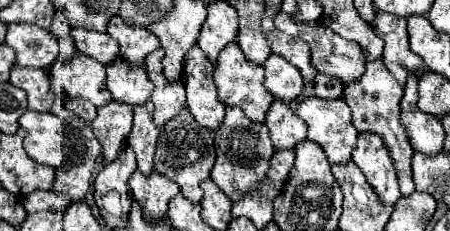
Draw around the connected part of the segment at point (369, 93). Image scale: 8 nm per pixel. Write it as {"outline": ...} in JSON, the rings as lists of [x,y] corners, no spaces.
{"outline":[[[381,59],[369,61],[365,65],[363,77],[359,81],[353,81],[353,85],[345,85],[343,87],[343,99],[351,107],[355,129],[361,131],[361,133],[371,131],[371,133],[375,133],[375,135],[379,135],[383,139],[383,143],[389,149],[389,155],[393,159],[401,193],[403,195],[411,195],[415,191],[413,177],[411,177],[413,147],[411,147],[411,143],[409,143],[409,139],[405,135],[403,125],[399,123],[399,101],[401,101],[401,95],[403,95],[403,87],[395,81],[395,77],[391,77],[389,69],[383,65]]]}

